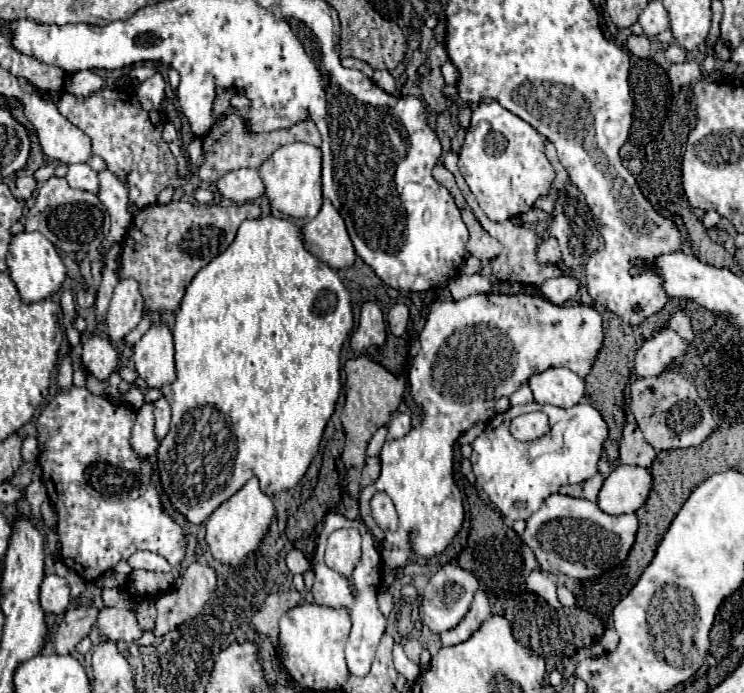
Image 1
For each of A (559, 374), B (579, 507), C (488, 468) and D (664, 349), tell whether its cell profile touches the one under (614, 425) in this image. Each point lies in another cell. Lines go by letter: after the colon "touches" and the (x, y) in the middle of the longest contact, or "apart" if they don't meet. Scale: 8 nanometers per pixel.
A: touches (584, 388)
B: apart
C: touches (602, 416)
D: touches (641, 346)

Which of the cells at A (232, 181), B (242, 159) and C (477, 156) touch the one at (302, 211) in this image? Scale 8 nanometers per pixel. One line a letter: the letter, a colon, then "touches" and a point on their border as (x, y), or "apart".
A: touches (262, 180)
B: touches (287, 144)
C: apart

